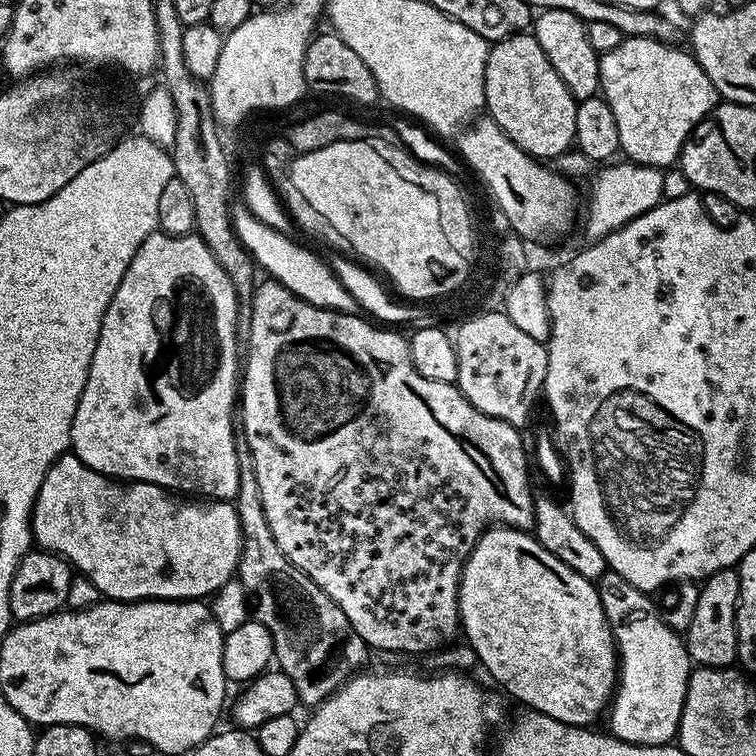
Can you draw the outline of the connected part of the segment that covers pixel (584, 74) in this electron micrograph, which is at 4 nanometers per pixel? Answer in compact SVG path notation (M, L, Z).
M545 8L535 17L530 29L538 46L542 46L542 54L550 58L550 66L554 66L554 74L562 78L566 90L570 90L577 102L597 95L600 92L600 57L601 53L590 46L590 34L585 21L579 20L570 10L554 10Z

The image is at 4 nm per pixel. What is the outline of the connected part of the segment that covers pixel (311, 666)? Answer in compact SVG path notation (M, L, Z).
M243 442L237 443L236 453L240 478L234 503L244 535L238 579L248 594L251 619L262 622L262 626L270 630L270 638L274 638L275 663L279 671L284 672L286 678L290 678L290 682L294 682L297 701L301 705L317 706L327 700L336 689L341 688L345 680L359 673L367 665L364 663L368 660L370 649L364 639L350 626L346 614L342 614L342 610L333 602L330 594L319 588L305 572L295 568L286 558L286 554L278 550L278 542L274 542L274 534L270 534L270 522L266 522L266 510L262 510L262 490L258 490L258 474L254 474L254 458L247 444Z

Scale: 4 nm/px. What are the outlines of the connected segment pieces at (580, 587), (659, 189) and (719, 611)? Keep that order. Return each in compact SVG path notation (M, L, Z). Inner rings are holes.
M493 526L481 536L474 550L464 563L464 569L460 575L460 626L462 636L465 636L467 647L474 650L479 665L486 668L487 672L516 700L524 704L523 707L546 714L556 721L576 727L589 727L595 725L595 720L605 715L610 701L616 690L618 679L618 657L616 654L616 642L612 638L612 630L608 627L608 619L604 617L604 611L600 605L600 590L593 581L582 578L566 562L558 562L550 550L546 550L537 542L535 535L519 528L506 528Z
M612 162L601 167L604 169L593 178L592 185L588 188L588 200L586 196L586 207L582 212L582 220L584 216L584 232L588 235L589 241L601 240L606 234L646 214L646 210L650 210L655 204L665 199L665 173L661 169L631 162L616 163ZM587 204L588 209L586 209Z
M727 568L709 576L699 585L700 597L694 618L683 633L684 645L693 665L702 668L726 668L737 663L736 658L736 607L740 601L740 573Z

